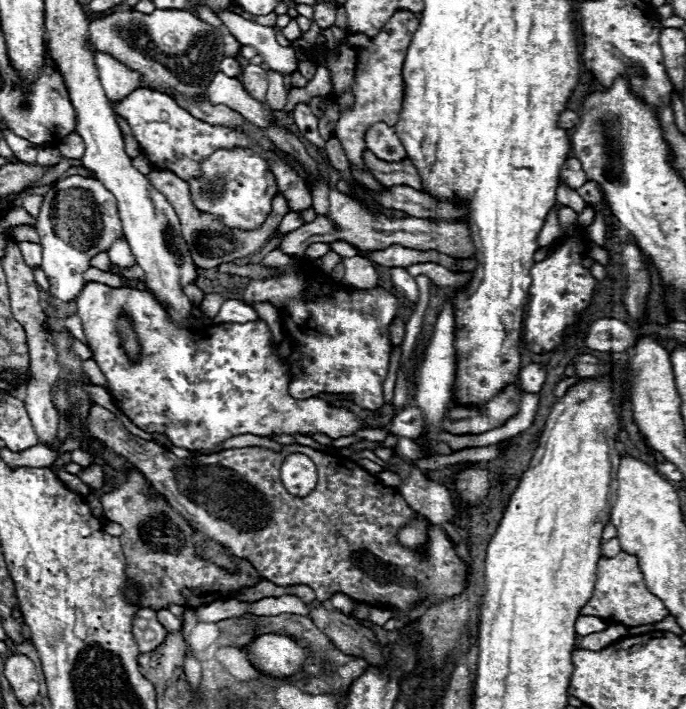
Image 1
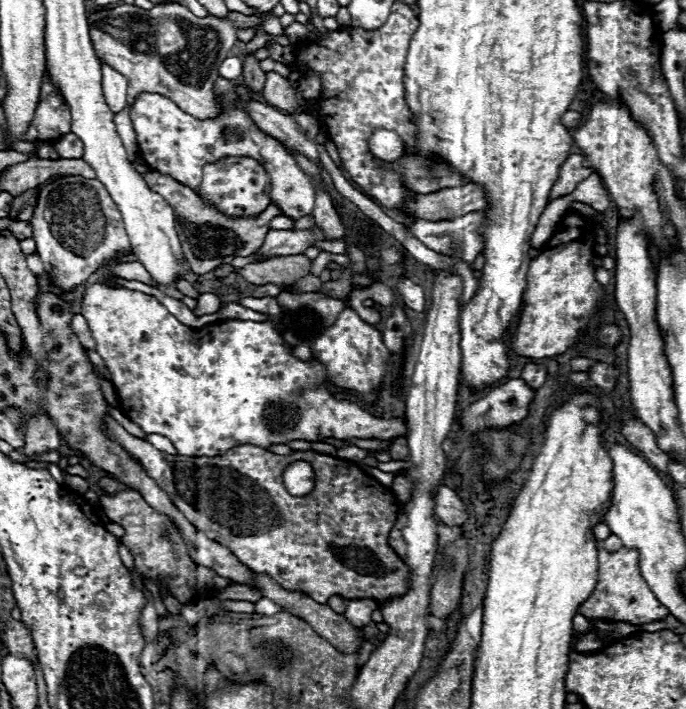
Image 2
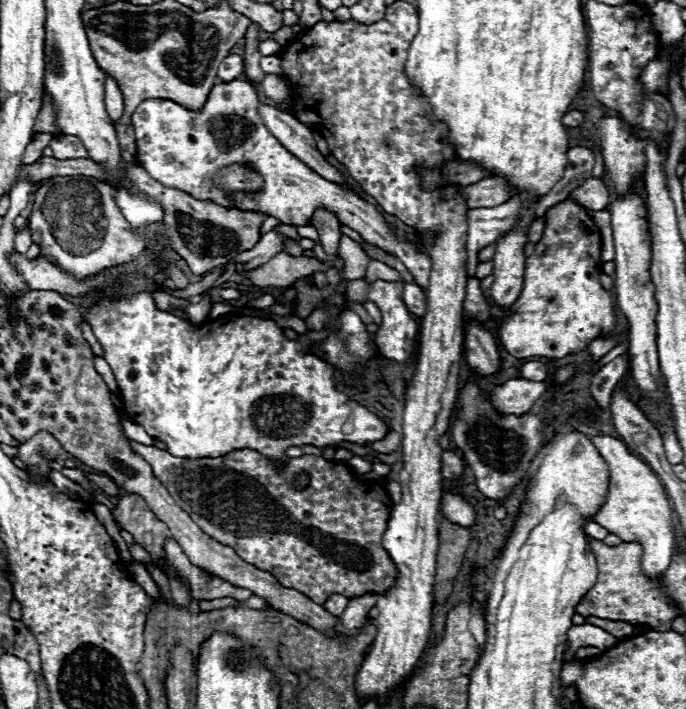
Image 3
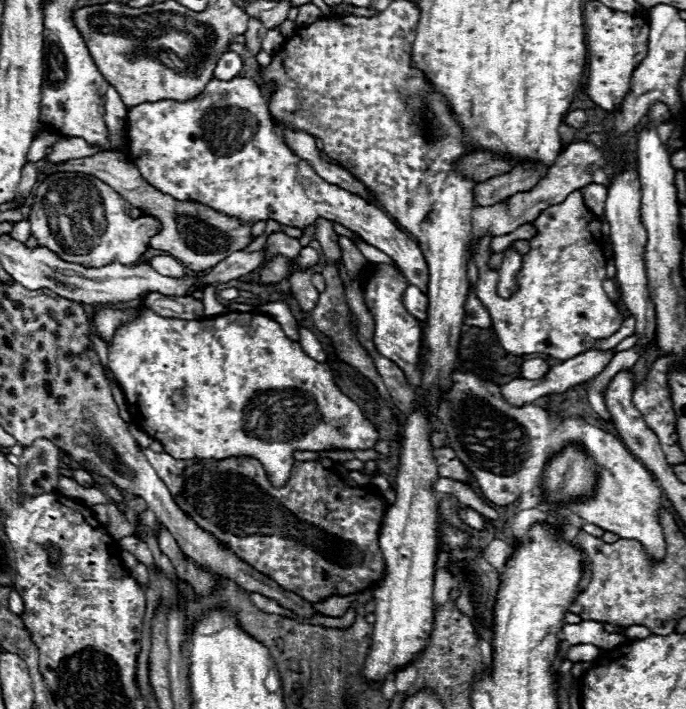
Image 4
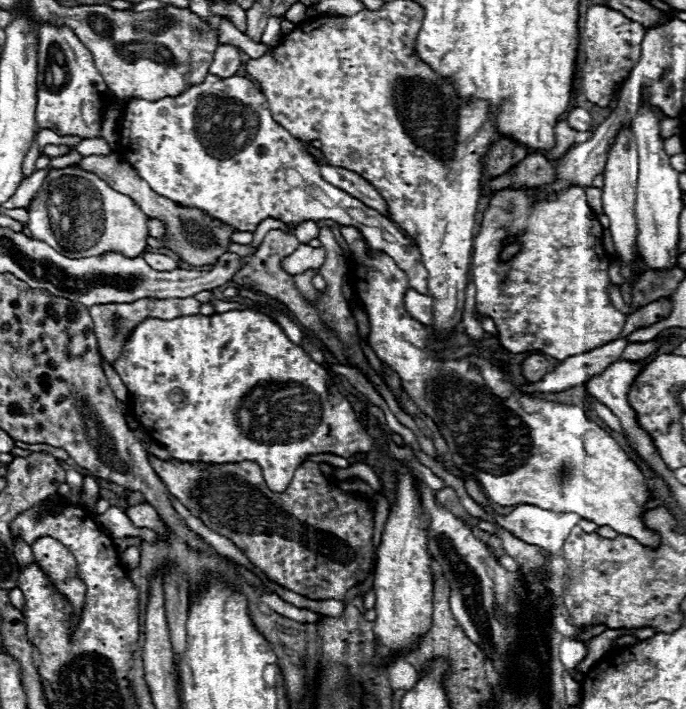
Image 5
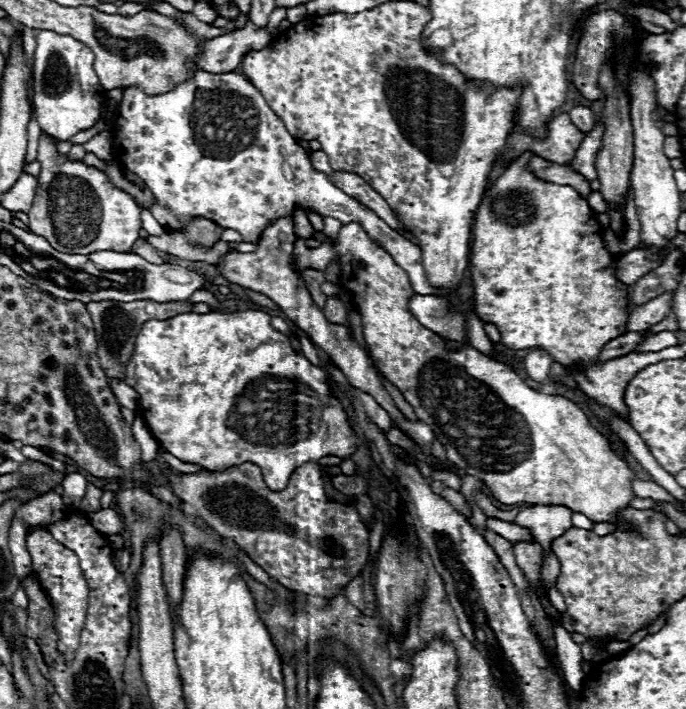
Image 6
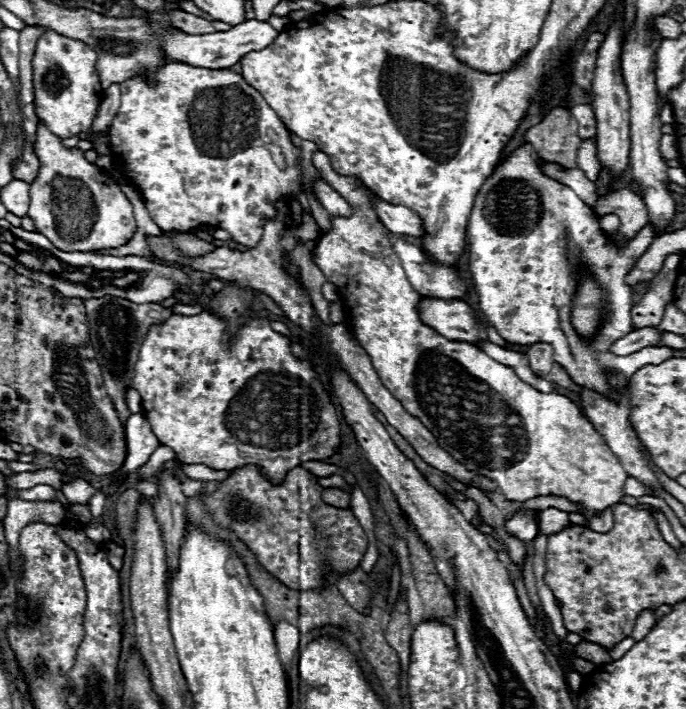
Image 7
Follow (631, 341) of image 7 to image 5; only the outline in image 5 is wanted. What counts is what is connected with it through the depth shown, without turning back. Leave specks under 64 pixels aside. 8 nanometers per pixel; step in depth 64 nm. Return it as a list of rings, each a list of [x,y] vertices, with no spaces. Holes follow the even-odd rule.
[[[618,338],[612,340],[592,352],[580,354],[580,356],[572,356],[568,360],[564,360],[556,370],[548,372],[540,382],[534,384],[526,384],[522,386],[524,392],[560,392],[564,388],[576,386],[576,384],[584,384],[590,376],[600,374],[608,364],[616,362],[624,348],[628,346],[626,338]]]

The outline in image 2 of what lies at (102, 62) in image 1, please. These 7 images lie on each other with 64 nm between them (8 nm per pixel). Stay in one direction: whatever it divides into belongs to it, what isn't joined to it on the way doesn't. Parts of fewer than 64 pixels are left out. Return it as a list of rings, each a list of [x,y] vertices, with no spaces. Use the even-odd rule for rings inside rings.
[[[102,64],[102,88],[104,88],[104,98],[108,100],[108,108],[116,114],[124,110],[126,106],[126,86],[128,80],[112,70],[108,64]]]

